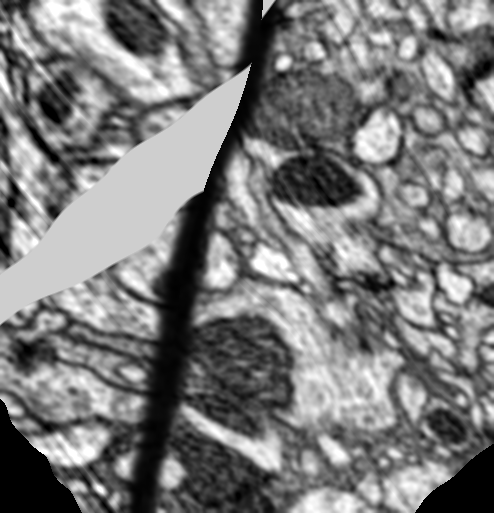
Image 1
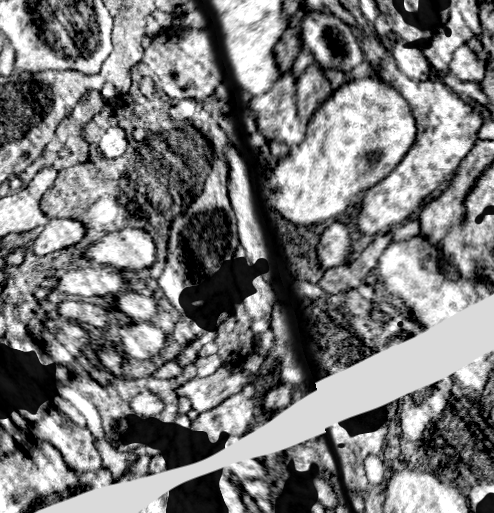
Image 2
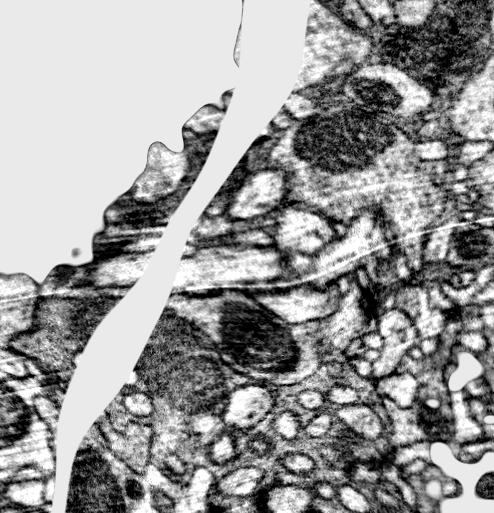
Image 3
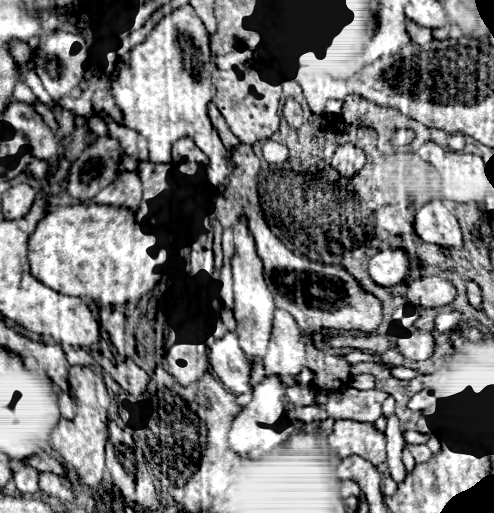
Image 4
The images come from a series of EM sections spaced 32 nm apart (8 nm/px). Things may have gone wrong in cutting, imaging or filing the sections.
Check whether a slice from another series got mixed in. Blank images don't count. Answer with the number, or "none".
none

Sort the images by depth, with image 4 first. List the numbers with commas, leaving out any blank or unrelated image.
4, 2, 3, 1

